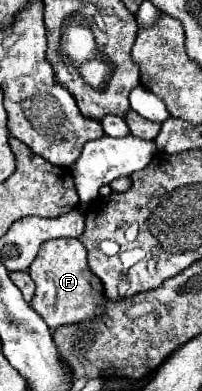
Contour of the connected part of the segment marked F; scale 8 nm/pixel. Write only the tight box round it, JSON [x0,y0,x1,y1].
[29,239,105,329]

